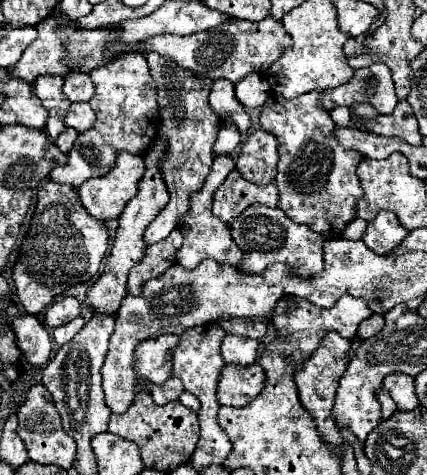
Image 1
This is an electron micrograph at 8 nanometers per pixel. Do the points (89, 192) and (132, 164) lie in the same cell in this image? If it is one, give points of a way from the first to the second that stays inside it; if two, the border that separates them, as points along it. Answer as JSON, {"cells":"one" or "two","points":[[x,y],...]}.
{"cells":"one","points":[[86,189],[115,182],[126,170]]}

